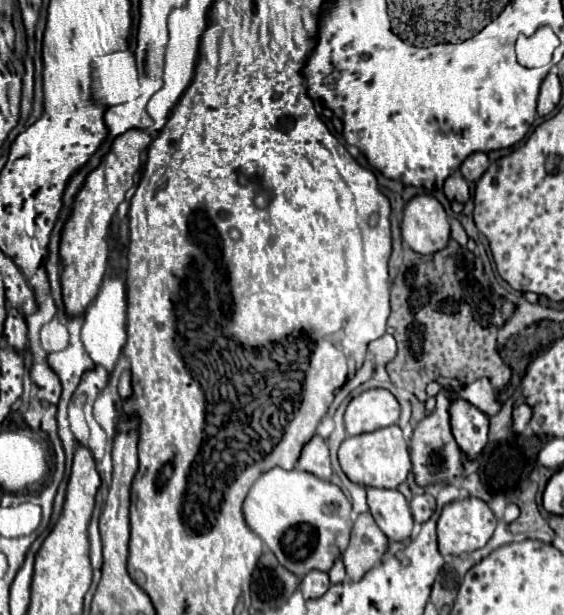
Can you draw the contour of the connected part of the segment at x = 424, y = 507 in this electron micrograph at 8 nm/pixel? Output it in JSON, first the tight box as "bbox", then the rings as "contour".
{"bbox":[410,494,436,524],"contour":[[[420,494],[420,496],[414,496],[412,502],[410,502],[410,510],[412,510],[412,516],[414,516],[414,522],[416,524],[422,524],[426,522],[432,512],[436,508],[436,502],[434,502],[434,496],[432,494]]]}

